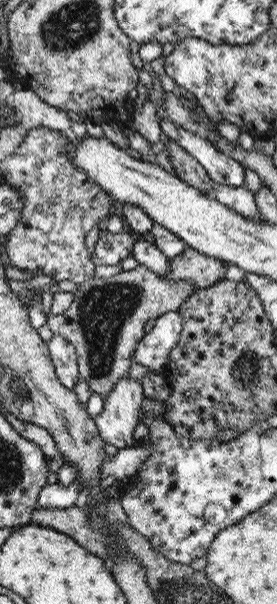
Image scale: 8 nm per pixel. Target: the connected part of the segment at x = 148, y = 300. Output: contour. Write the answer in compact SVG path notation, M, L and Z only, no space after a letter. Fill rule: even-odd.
M137 265L136 268L127 271L119 271L108 278L92 277L86 283L77 285L74 291L74 300L66 311L60 315L52 315L45 312L46 328L52 333L60 334L73 346L77 359L78 376L88 384L91 392L106 397L114 384L126 376L131 366L131 353L136 342L144 335L143 324L150 318L157 319L160 314L167 311L177 311L179 305L197 288L194 288L186 280L168 280L159 278L155 272L151 272L146 266Z

